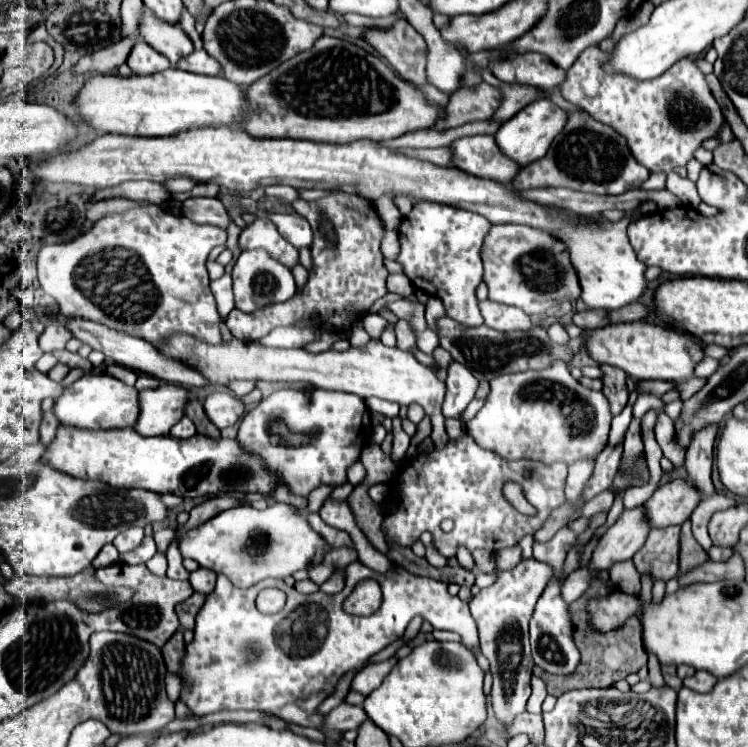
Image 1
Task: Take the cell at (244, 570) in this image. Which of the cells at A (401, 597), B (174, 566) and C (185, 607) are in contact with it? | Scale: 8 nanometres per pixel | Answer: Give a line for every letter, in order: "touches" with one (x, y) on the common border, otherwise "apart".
A: touches (248, 587)
B: touches (179, 550)
C: apart

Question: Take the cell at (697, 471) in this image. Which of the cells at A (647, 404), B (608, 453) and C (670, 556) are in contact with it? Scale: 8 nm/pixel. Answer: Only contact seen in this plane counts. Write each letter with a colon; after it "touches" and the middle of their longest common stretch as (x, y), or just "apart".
A: apart
B: apart
C: apart

